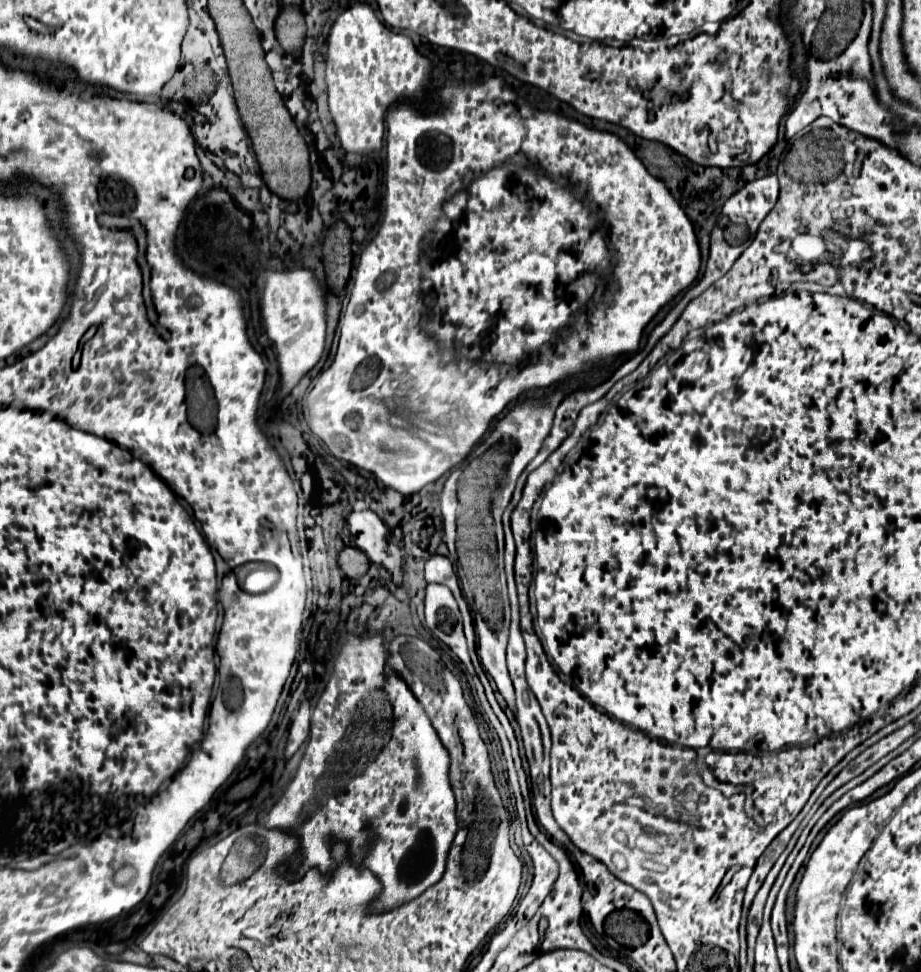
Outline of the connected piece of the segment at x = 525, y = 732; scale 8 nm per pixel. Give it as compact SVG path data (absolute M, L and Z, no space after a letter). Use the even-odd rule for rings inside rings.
M518 704L517 722L520 726L523 746L528 759L528 754L542 752L550 760L552 747L551 734L546 719L538 704Z

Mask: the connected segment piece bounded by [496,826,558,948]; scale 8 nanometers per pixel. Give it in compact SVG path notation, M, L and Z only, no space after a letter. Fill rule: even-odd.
M526 826L522 828L522 840L524 840L524 848L530 854L532 864L534 864L534 878L532 878L532 886L530 886L528 894L518 904L516 914L504 924L506 932L498 932L496 948L502 948L504 944L508 944L512 932L516 928L522 928L534 916L534 912L540 908L546 894L550 892L554 880L558 878L558 862L534 840L534 836L528 832Z

